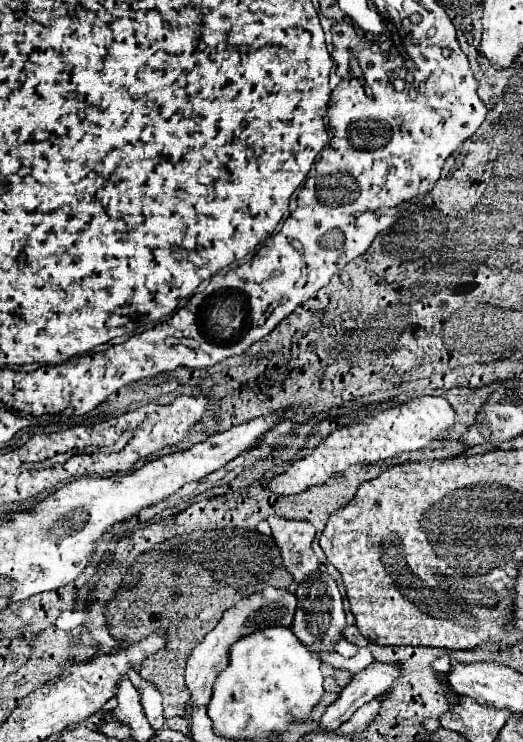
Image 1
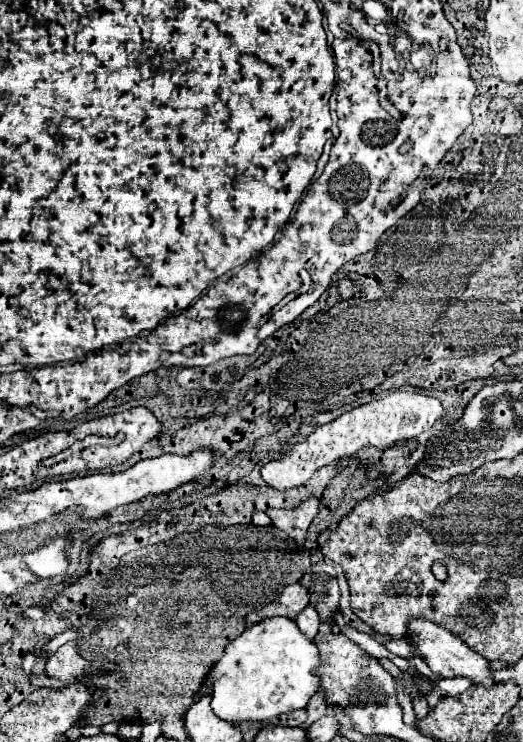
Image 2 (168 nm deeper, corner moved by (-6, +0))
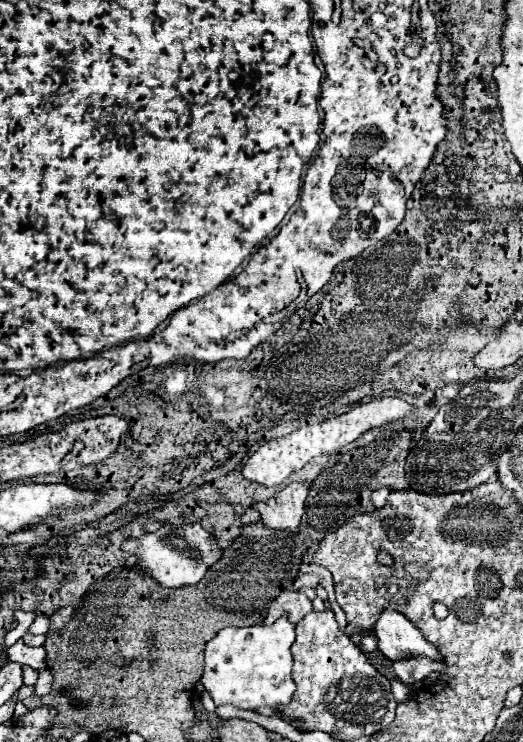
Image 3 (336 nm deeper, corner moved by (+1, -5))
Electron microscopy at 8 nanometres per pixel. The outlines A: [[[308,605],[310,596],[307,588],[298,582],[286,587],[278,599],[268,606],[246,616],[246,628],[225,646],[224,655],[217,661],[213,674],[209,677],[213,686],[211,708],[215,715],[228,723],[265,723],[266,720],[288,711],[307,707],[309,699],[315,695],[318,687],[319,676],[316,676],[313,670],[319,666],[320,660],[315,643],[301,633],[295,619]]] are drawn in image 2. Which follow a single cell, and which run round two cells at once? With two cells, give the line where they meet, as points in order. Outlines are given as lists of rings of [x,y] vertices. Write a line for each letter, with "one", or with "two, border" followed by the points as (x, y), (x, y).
A: two, border (294, 620), (280, 615), (254, 622), (246, 628)

